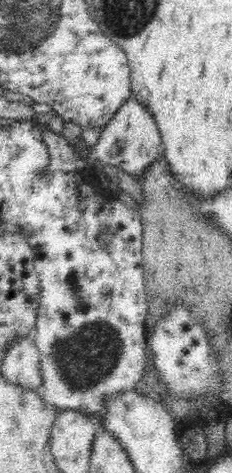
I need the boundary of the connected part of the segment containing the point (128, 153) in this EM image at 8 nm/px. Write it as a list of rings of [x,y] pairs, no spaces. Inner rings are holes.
[[[131,97],[121,104],[109,123],[103,128],[97,143],[88,147],[87,157],[97,159],[101,163],[117,165],[137,178],[147,171],[150,163],[162,157],[161,147],[161,136],[153,114],[145,108],[145,104]]]

